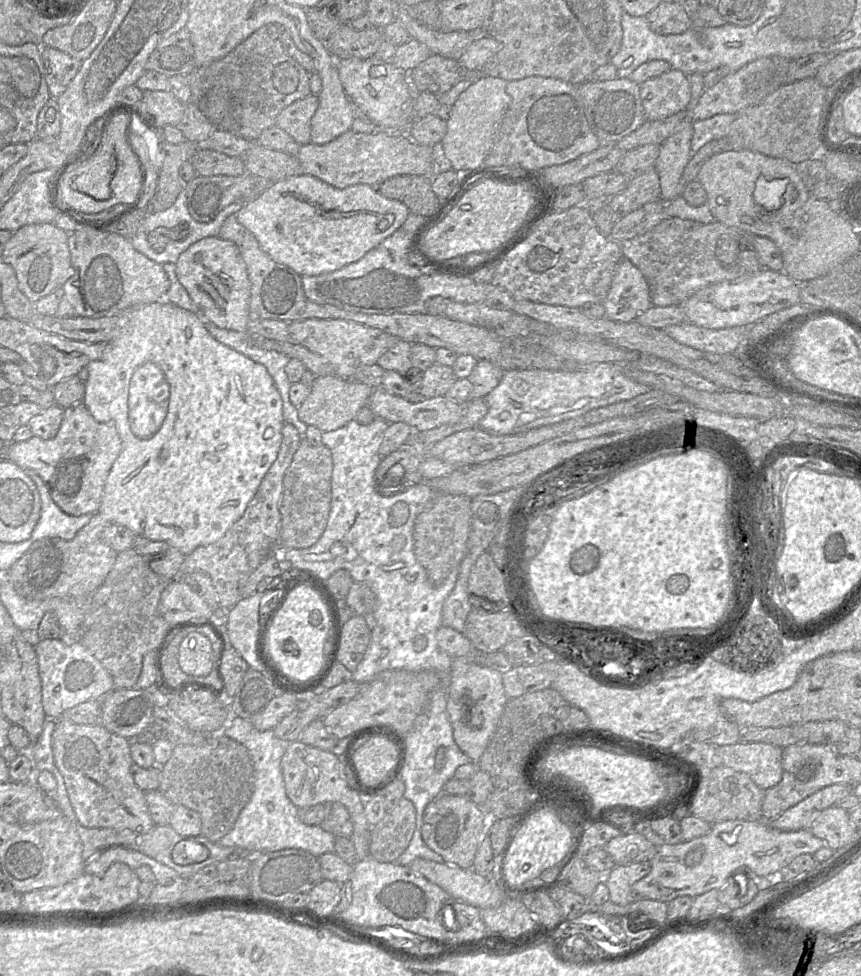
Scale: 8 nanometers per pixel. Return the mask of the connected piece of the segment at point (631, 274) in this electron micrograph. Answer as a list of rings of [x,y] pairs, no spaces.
[[[625,257],[617,265],[603,305],[606,318],[624,323],[633,322],[652,305],[646,278]]]

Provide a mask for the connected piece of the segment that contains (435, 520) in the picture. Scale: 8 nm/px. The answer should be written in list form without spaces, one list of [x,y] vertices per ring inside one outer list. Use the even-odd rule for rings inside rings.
[[[439,494],[416,518],[414,551],[432,585],[440,585],[453,569],[459,569],[467,550],[471,531],[471,498]]]

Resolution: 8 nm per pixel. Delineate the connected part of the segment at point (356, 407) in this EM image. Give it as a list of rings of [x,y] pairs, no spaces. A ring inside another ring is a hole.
[[[319,376],[311,384],[310,395],[298,408],[298,417],[305,424],[315,426],[323,432],[341,428],[355,419],[357,413],[368,405],[368,398],[374,390],[360,381],[338,376]]]

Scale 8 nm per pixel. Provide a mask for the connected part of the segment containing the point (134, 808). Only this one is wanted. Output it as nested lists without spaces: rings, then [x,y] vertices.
[[[56,719],[52,733],[54,762],[61,773],[77,822],[87,828],[111,828],[118,831],[130,830],[138,833],[150,831],[154,823],[148,811],[145,795],[134,782],[130,772],[133,764],[130,740],[109,732],[101,725],[81,725]]]

